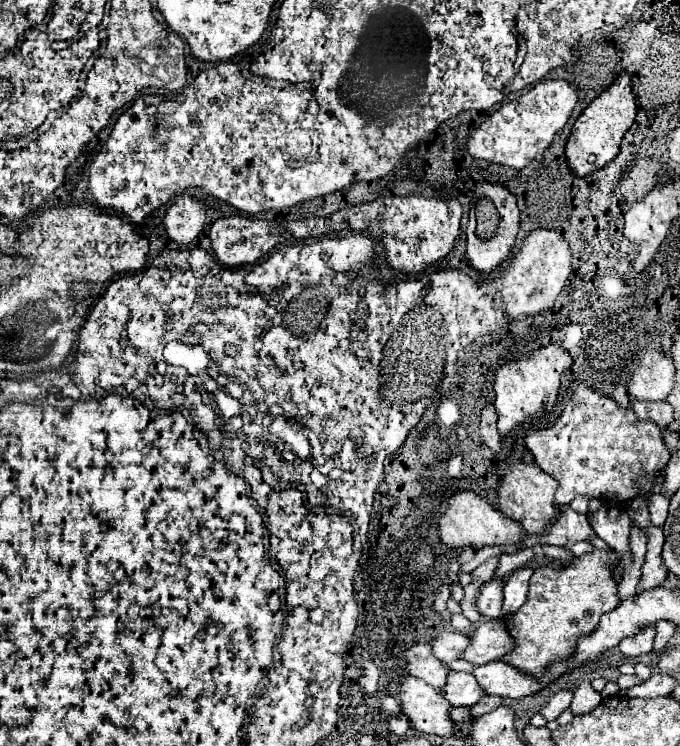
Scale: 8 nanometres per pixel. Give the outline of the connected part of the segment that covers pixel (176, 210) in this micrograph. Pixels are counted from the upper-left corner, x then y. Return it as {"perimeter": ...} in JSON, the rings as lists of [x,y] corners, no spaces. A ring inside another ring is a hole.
{"perimeter":[[[178,196],[166,212],[166,232],[178,244],[194,242],[204,230],[206,208],[190,196]]]}

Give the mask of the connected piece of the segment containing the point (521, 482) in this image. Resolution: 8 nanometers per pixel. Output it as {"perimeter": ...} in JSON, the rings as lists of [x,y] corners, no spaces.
{"perimeter":[[[524,462],[514,464],[504,472],[502,484],[498,488],[500,510],[508,518],[520,522],[528,534],[540,536],[550,528],[550,524],[558,516],[558,508],[556,508],[556,502],[554,502],[556,490],[558,490],[558,482],[550,474],[546,474],[540,466],[532,466],[532,464],[524,464]]]}

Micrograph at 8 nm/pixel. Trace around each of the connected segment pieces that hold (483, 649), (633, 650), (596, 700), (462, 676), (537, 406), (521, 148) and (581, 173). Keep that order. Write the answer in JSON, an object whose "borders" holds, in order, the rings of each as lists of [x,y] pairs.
{"borders":[[[[490,620],[486,624],[480,624],[478,630],[470,636],[468,652],[464,652],[464,660],[480,666],[488,664],[492,660],[504,658],[508,652],[514,650],[516,640],[512,640],[508,628],[502,620]]],[[[644,628],[644,632],[638,632],[636,636],[628,636],[620,642],[620,652],[628,658],[636,658],[636,656],[644,656],[652,650],[652,642],[654,642],[654,628]]],[[[582,682],[574,690],[574,698],[570,704],[570,710],[574,716],[584,716],[586,712],[592,712],[602,702],[602,696],[592,688],[590,682]]],[[[452,672],[448,676],[448,684],[442,690],[444,698],[450,700],[450,704],[454,706],[474,706],[482,696],[486,696],[486,692],[480,688],[480,684],[476,682],[476,678],[472,678],[472,674],[466,672]]],[[[546,346],[532,352],[528,358],[518,356],[512,364],[506,364],[498,370],[496,384],[494,384],[494,390],[496,390],[494,410],[498,414],[498,432],[502,440],[506,440],[514,428],[522,426],[528,420],[534,420],[534,414],[540,414],[544,404],[550,410],[554,408],[558,388],[560,388],[560,376],[570,366],[572,366],[572,360],[564,348]]],[[[566,80],[538,82],[518,100],[508,102],[490,114],[468,138],[468,152],[478,160],[504,164],[510,168],[524,168],[552,144],[554,136],[566,126],[576,104],[578,94]]],[[[622,74],[616,78],[616,82],[602,92],[576,120],[570,138],[566,142],[566,164],[570,172],[576,178],[586,178],[606,164],[610,164],[620,148],[620,142],[624,134],[632,128],[636,118],[636,104],[634,104],[634,94],[630,86],[630,76]]]]}

